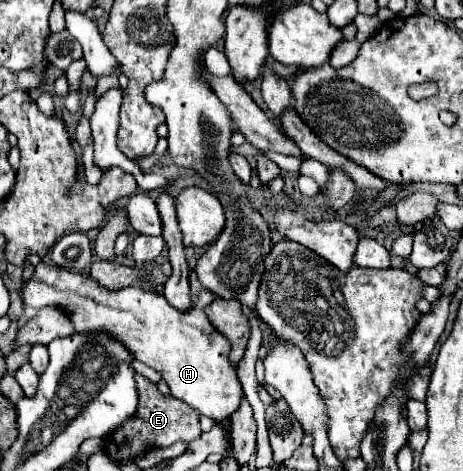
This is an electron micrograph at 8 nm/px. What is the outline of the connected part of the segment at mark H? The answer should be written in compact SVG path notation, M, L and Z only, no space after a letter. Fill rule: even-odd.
M41 261L35 265L31 281L21 283L19 295L27 307L61 307L69 315L75 333L107 333L137 361L161 373L163 381L171 389L171 395L185 401L201 415L219 421L231 417L231 413L239 407L243 389L233 365L227 359L229 341L213 329L203 313L203 309L215 299L215 295L207 289L199 293L193 309L181 313L173 309L161 293L143 291L137 285L123 287L119 291L103 289L103 285L89 275L71 273Z

